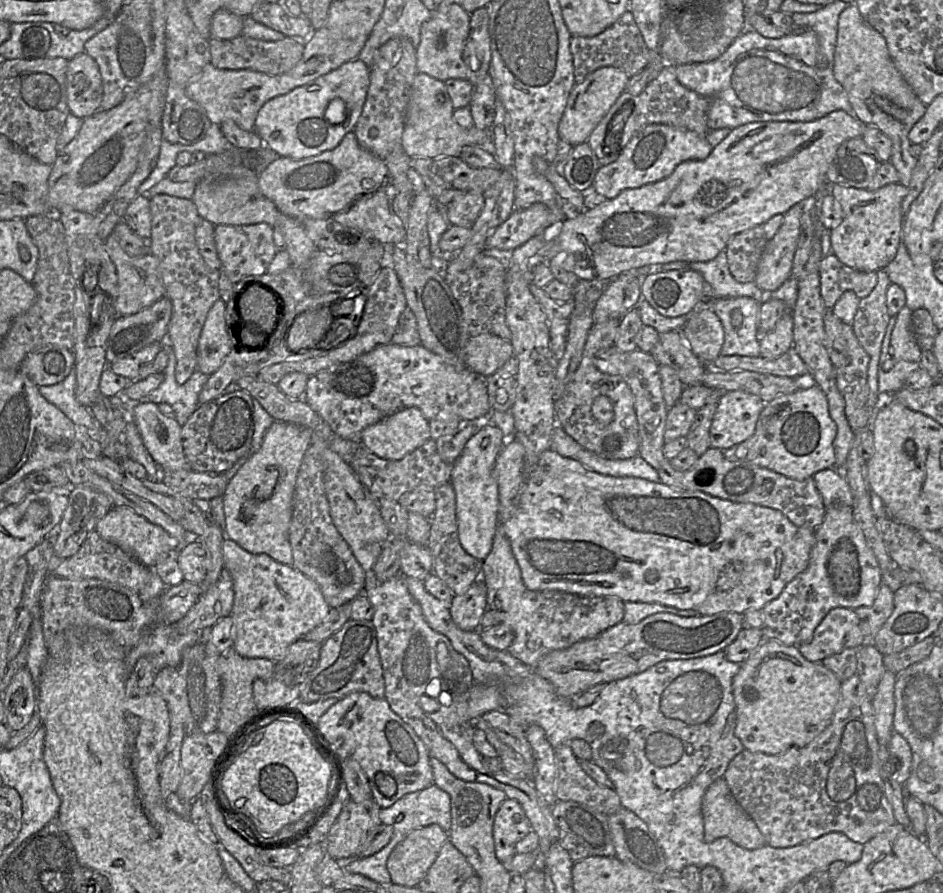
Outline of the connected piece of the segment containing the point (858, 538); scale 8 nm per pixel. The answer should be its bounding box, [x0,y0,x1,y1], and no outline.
[760,505,881,647]

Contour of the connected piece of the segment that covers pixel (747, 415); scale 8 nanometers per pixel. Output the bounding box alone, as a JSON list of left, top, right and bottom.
[709,391,765,449]

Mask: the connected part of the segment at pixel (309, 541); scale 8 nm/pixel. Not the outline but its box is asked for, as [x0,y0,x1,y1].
[289,432,365,609]

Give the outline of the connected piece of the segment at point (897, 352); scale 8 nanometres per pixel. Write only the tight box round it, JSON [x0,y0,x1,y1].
[890,306,922,362]

